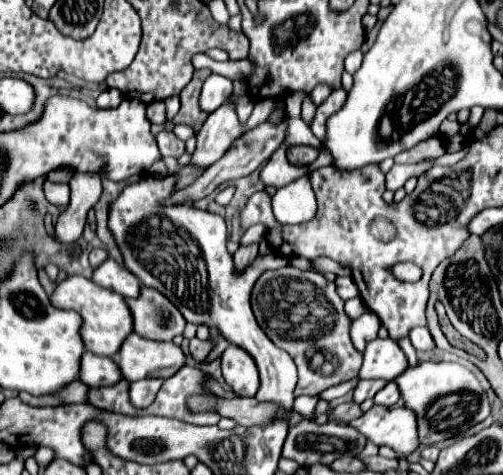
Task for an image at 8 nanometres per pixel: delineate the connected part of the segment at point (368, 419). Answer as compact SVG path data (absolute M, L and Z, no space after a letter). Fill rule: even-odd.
M373 405L363 417L353 419L349 427L367 435L375 445L389 445L401 455L417 447L417 421L415 413L407 407L379 407Z

